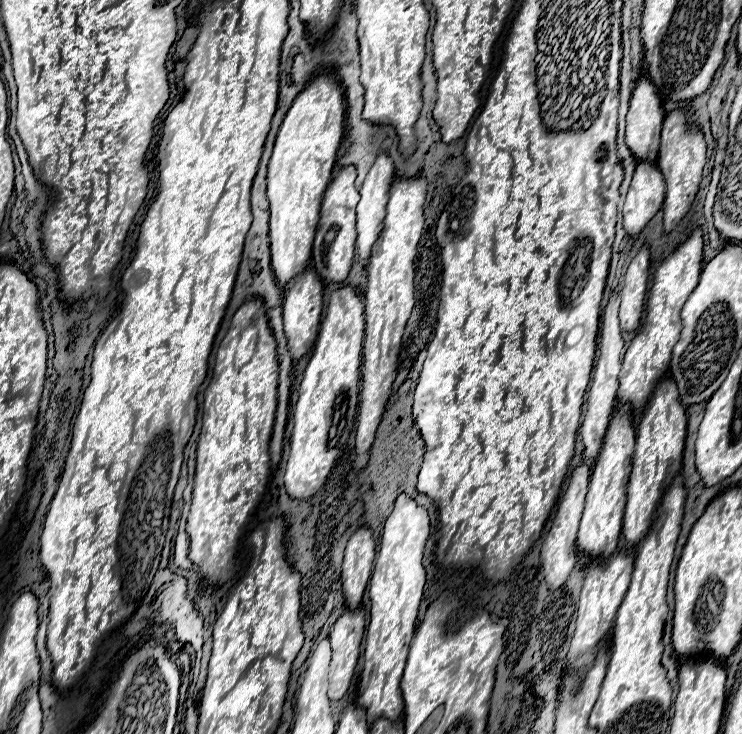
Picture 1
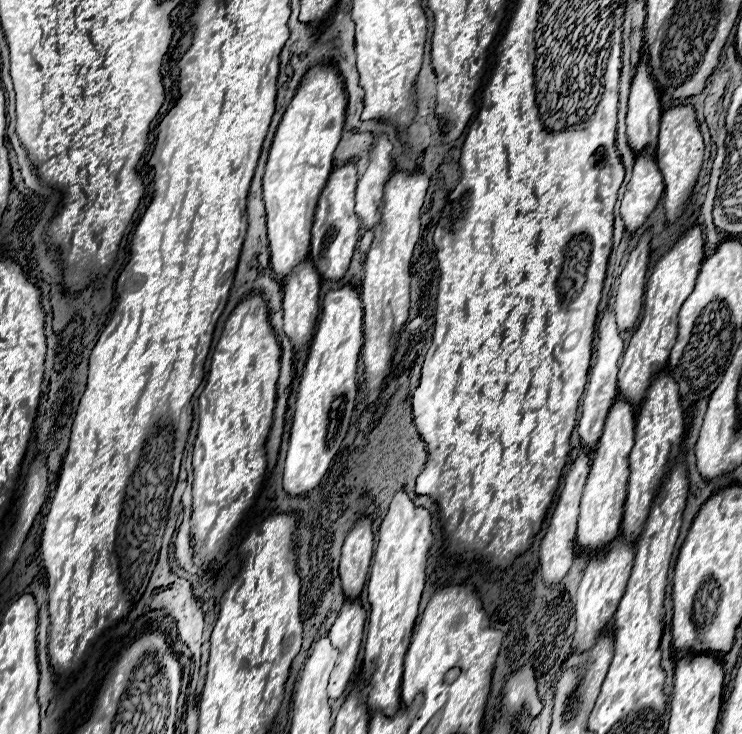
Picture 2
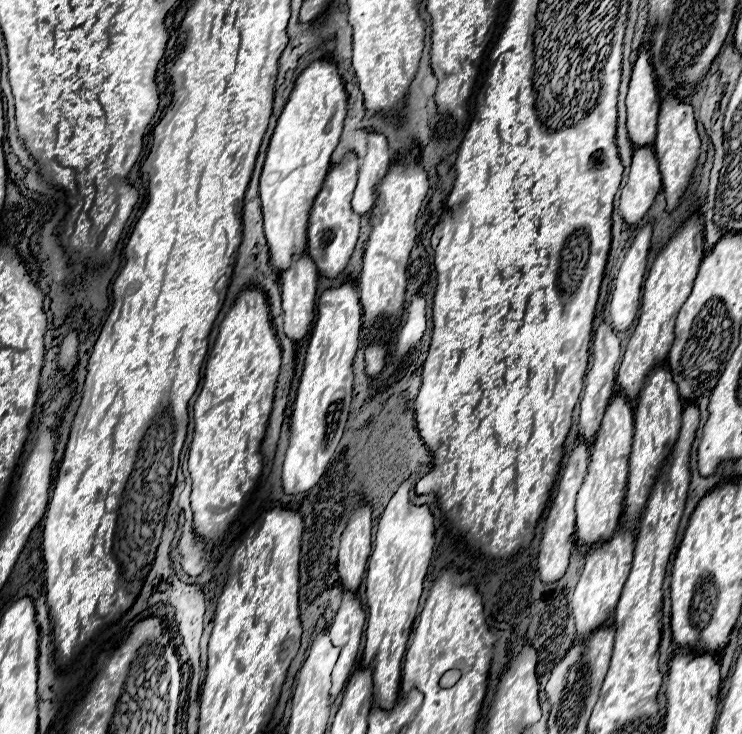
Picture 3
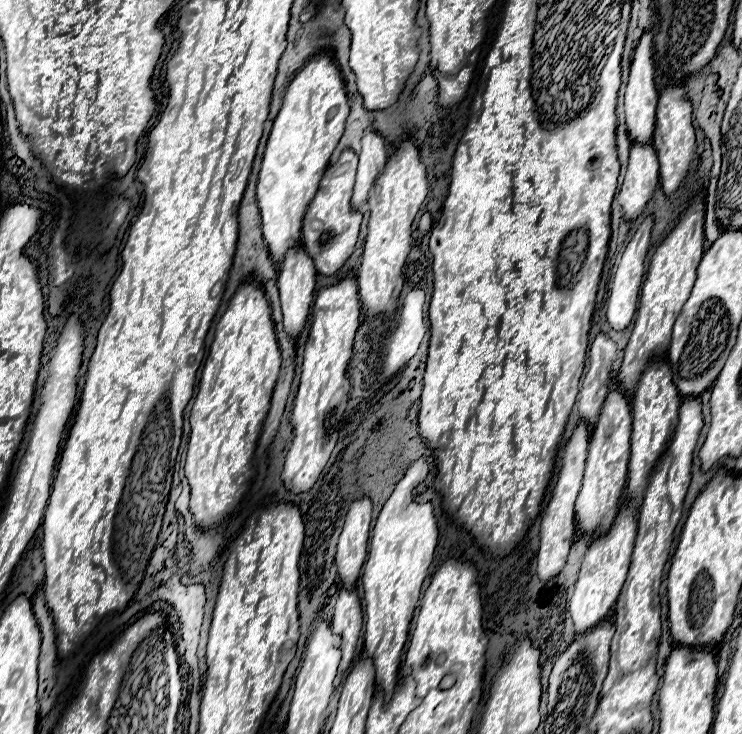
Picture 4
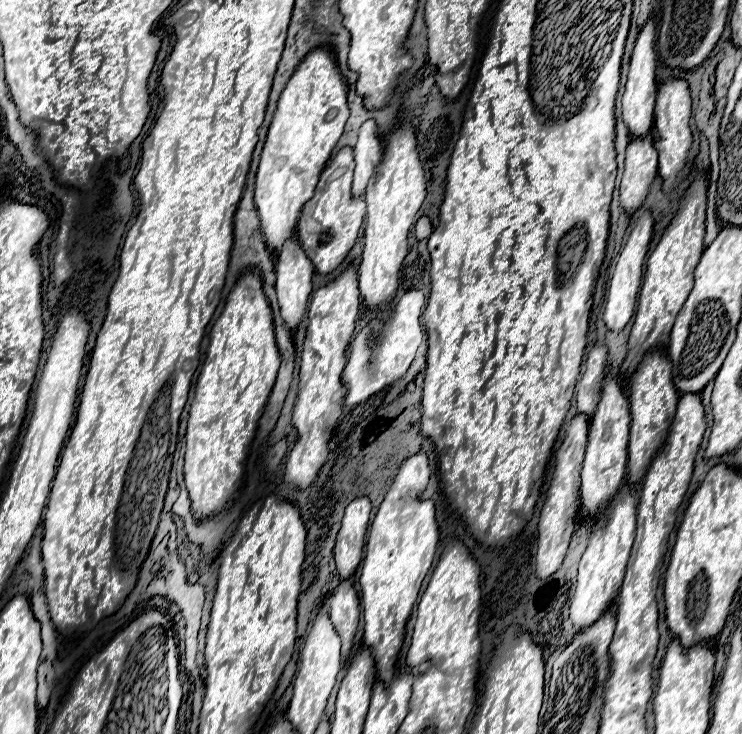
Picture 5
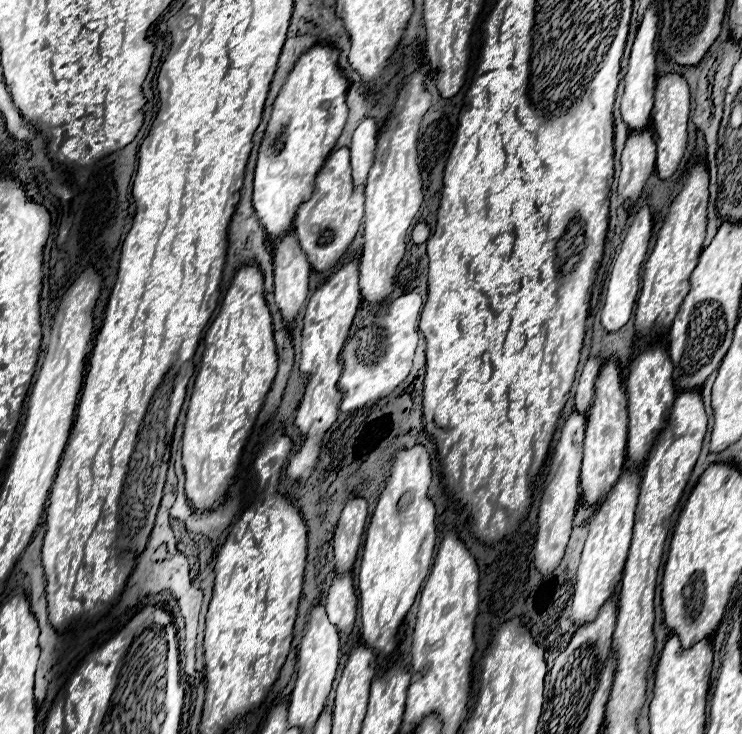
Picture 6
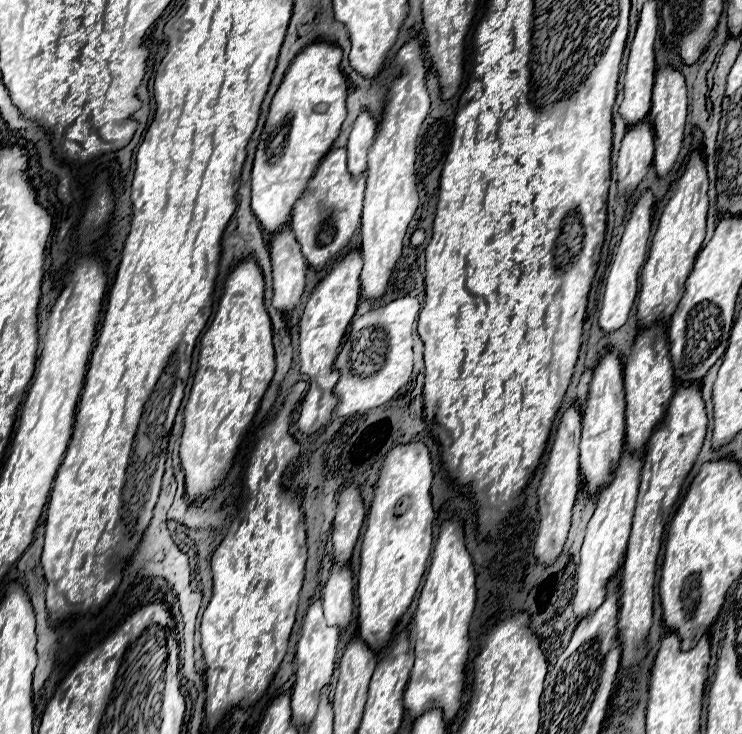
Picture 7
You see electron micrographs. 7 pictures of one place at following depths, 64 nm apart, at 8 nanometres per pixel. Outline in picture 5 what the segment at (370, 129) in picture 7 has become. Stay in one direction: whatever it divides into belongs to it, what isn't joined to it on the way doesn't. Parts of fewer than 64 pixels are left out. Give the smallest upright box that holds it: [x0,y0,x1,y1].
[354,120,380,196]

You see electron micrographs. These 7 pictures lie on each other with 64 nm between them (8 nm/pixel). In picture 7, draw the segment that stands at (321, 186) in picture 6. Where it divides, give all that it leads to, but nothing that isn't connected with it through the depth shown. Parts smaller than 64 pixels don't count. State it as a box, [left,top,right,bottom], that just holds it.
[290,148,366,268]

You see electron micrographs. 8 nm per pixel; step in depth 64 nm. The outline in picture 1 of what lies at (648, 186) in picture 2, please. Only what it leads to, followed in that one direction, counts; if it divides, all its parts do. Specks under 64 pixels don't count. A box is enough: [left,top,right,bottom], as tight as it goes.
[622,160,666,236]

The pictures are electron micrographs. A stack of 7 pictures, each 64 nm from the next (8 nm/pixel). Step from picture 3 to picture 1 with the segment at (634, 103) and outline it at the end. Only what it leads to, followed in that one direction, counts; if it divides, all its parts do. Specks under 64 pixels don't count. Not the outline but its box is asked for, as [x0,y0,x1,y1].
[626,74,666,160]

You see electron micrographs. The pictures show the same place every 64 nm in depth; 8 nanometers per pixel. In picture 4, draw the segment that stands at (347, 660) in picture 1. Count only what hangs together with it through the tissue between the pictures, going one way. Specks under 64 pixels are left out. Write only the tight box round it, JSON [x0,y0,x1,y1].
[332,590,362,686]

